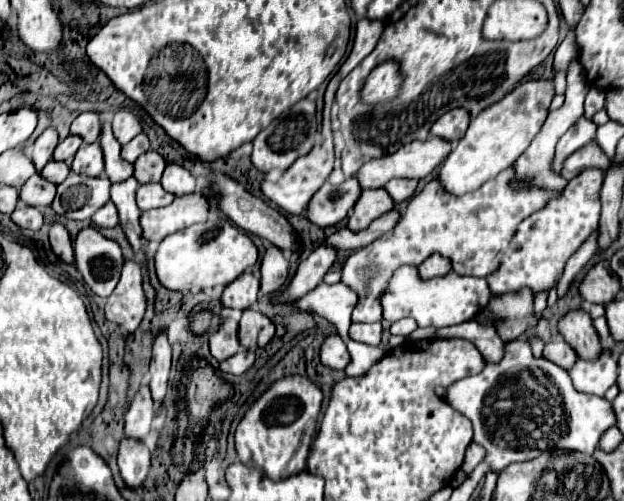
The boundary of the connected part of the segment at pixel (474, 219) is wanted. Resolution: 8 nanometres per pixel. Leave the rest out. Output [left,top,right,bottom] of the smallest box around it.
[341,169,561,323]

